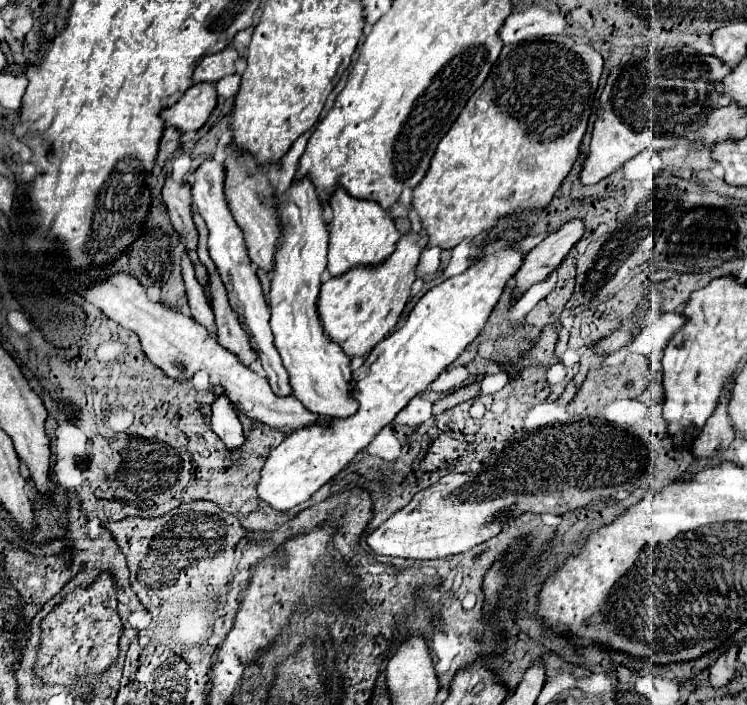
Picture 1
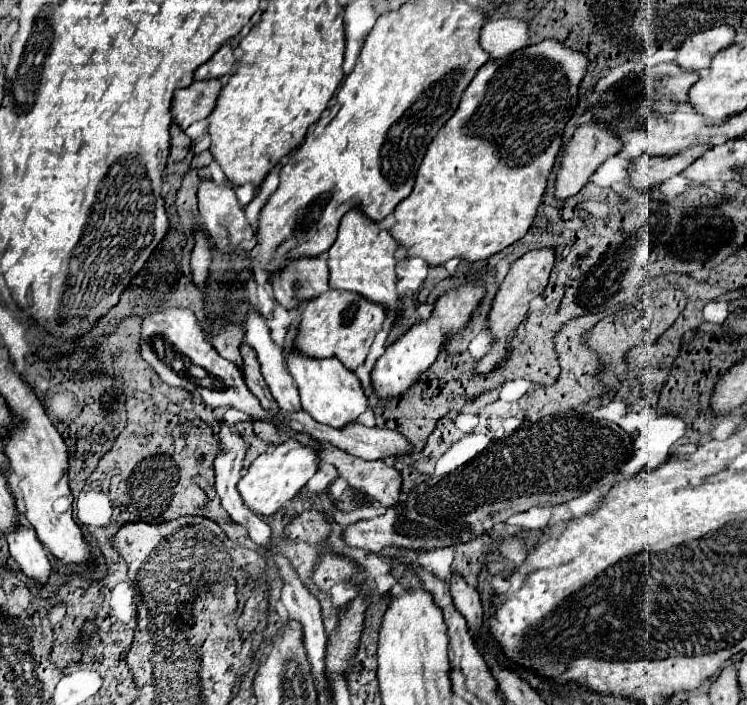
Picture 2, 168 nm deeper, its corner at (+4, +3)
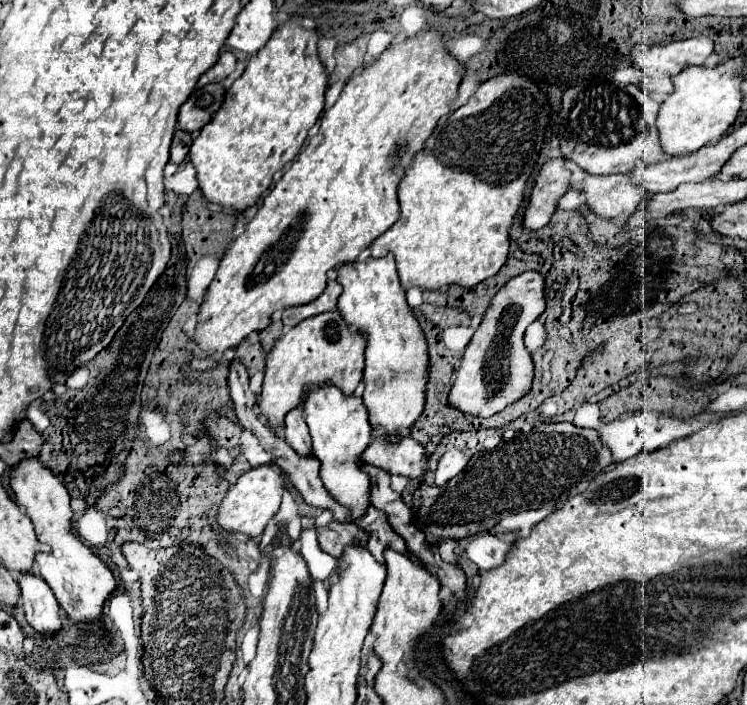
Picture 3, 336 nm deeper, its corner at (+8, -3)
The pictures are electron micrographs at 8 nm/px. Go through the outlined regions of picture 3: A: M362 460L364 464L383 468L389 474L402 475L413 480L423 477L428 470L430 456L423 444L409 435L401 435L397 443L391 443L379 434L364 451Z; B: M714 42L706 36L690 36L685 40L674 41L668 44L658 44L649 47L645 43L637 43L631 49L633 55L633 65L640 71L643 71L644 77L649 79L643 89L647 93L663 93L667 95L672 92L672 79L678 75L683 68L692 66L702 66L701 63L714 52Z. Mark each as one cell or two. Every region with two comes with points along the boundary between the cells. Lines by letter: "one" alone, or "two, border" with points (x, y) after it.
A: one
B: one

